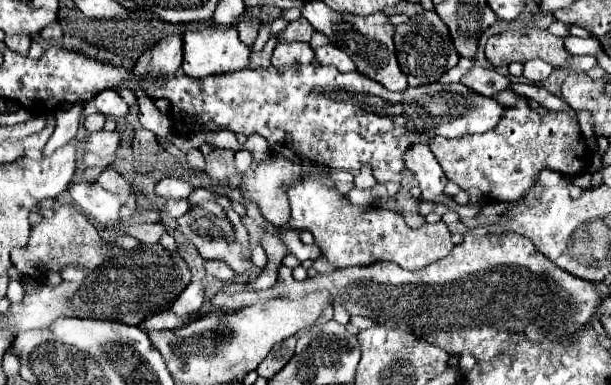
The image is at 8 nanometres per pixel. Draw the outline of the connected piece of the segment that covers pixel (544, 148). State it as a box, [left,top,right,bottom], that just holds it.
[429,100,589,202]

